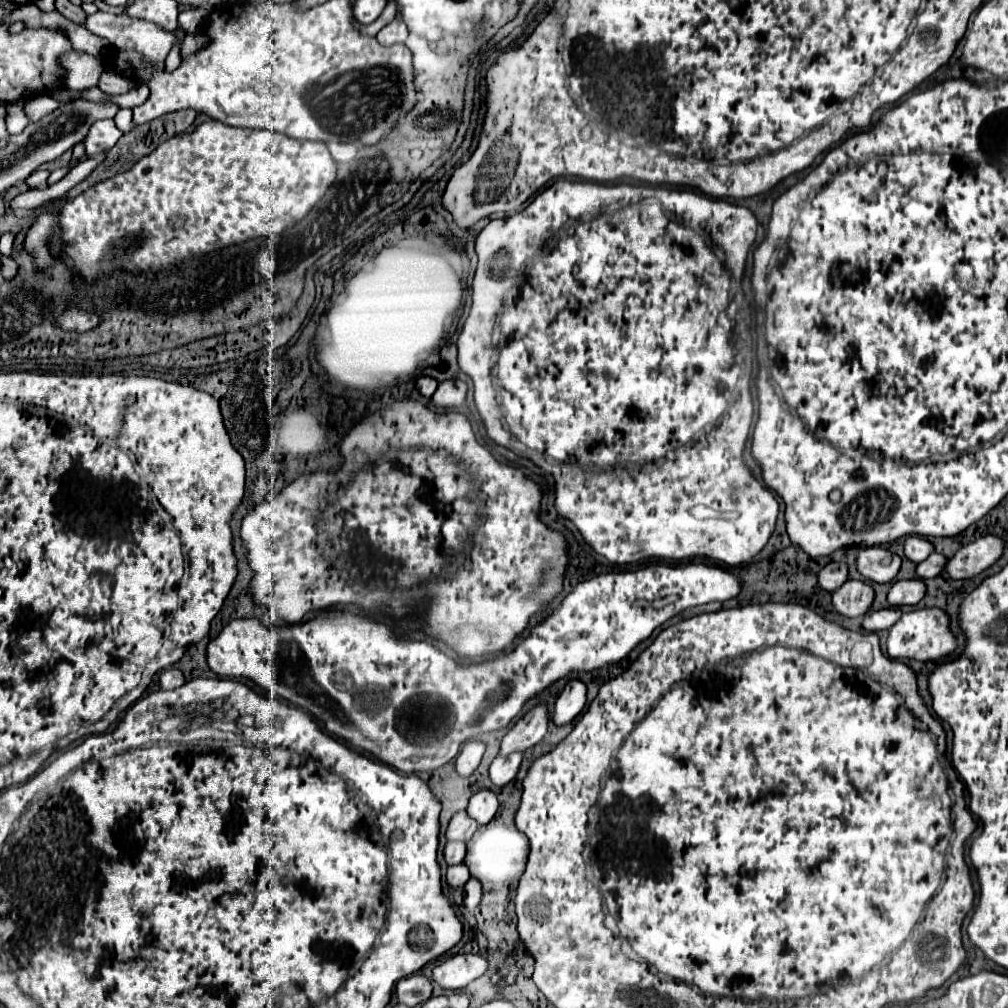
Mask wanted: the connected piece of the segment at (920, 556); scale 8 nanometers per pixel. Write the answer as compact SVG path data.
M912 535L912 537L906 537L906 541L904 541L904 555L906 555L912 563L924 561L932 551L934 551L932 543L926 541L926 539L922 539L922 537Z

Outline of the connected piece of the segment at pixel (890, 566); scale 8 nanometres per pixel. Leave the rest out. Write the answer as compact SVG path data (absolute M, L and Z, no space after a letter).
M864 547L856 557L858 573L874 583L890 583L896 577L900 563L902 559L884 547Z

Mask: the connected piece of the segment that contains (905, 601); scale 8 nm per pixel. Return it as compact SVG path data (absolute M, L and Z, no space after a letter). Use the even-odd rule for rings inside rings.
M910 579L910 581L896 581L888 591L888 603L892 607L902 605L916 605L926 593L922 579Z

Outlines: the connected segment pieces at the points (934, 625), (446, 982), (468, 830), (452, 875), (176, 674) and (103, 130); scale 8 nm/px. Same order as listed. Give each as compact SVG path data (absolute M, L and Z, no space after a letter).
M916 609L902 613L902 617L890 627L888 635L888 655L892 659L918 659L918 661L934 661L948 655L954 647L954 635L948 629L948 615L938 609Z
M454 955L432 969L432 981L444 989L464 989L486 969L488 963L482 955Z
M458 811L450 819L450 825L446 829L446 839L448 841L470 841L470 837L474 835L476 829L478 829L478 825L468 817L468 813Z
M456 865L456 867L448 867L448 873L446 873L446 881L450 885L452 891L460 889L466 885L466 881L470 879L470 873L466 869L466 865Z
M168 669L160 675L160 687L162 689L178 689L184 685L184 675L178 669Z
M104 119L104 121L96 121L90 129L90 133L84 139L84 147L86 147L86 155L96 155L102 149L110 149L114 147L114 143L122 137L122 133L116 129L112 119Z

